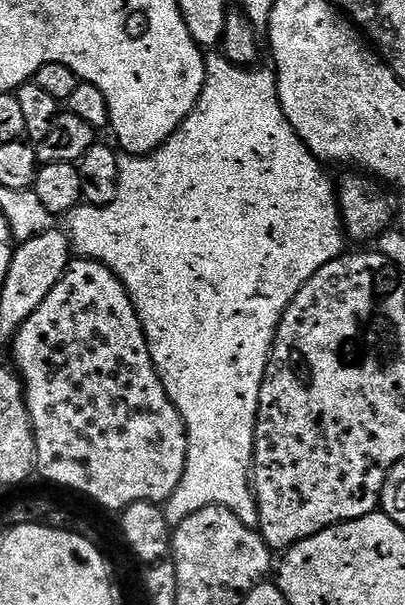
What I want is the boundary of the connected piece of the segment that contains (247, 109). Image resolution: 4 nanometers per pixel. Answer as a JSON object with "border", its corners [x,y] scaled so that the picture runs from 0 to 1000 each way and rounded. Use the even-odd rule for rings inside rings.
{"border":[[[541,86],[514,88],[509,99],[511,131],[496,159],[437,218],[427,218],[427,225],[417,225],[417,231],[390,241],[375,255],[304,255],[294,264],[294,309],[284,329],[267,340],[198,337],[163,362],[160,385],[175,395],[178,415],[195,426],[259,436],[259,443],[277,446],[289,463],[299,463],[353,537],[383,613],[402,631],[417,661],[462,704],[462,772],[427,820],[402,836],[412,861],[435,871],[447,866],[447,860],[457,860],[457,853],[477,853],[477,846],[496,846],[496,840],[543,836],[565,840],[565,846],[575,846],[575,853],[585,853],[610,869],[637,871],[640,848],[620,802],[620,774],[630,767],[630,696],[640,679],[644,635],[669,587],[669,570],[679,567],[689,531],[714,509],[723,489],[733,489],[733,483],[743,483],[753,468],[785,446],[802,443],[802,436],[849,420],[852,382],[847,355],[837,352],[830,302],[822,294],[817,301],[815,291],[798,283],[800,269],[768,253],[768,246],[733,225],[723,205],[714,205],[694,179],[689,139],[677,121],[667,114],[588,109]]]}

